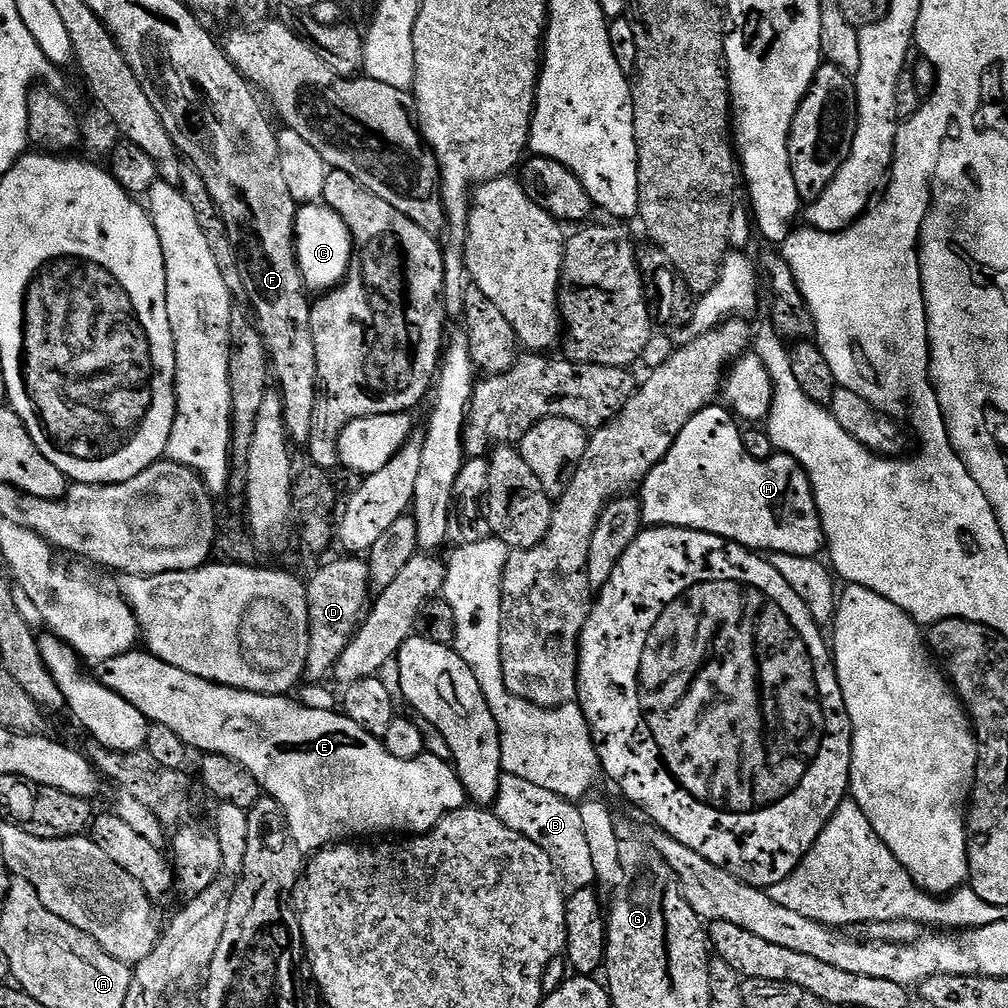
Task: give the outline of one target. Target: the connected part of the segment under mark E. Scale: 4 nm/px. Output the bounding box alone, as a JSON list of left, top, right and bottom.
[94,650,466,854]

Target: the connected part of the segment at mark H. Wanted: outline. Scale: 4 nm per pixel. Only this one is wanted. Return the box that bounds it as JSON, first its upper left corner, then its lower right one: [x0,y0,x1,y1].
[638,402,825,557]

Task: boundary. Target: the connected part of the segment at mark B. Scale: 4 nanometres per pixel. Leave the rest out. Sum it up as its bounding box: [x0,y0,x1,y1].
[494,774,596,892]

